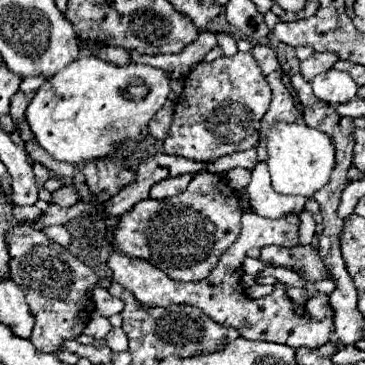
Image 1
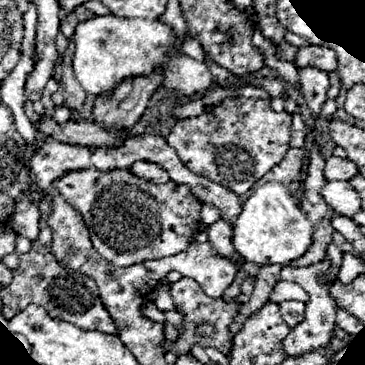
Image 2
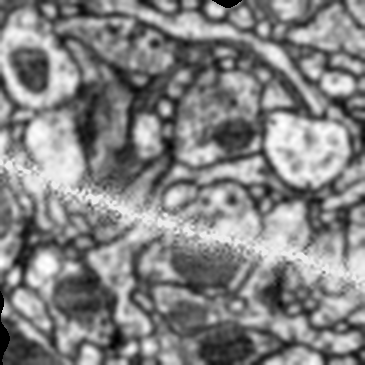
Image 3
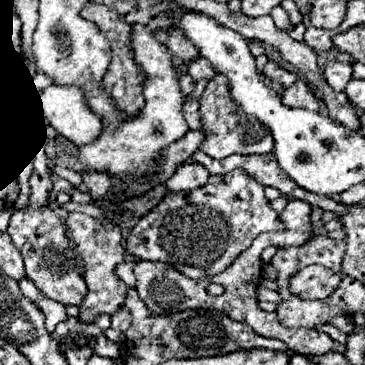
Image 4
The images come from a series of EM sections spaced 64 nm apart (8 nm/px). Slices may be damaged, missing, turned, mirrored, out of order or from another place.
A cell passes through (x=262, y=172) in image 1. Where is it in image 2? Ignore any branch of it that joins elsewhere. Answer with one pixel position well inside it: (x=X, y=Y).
(x=220, y=234)

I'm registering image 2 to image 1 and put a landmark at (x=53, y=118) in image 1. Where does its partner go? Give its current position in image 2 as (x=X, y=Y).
(x=101, y=47)

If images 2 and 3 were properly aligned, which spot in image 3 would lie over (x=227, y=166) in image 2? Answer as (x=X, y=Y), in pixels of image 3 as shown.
(x=232, y=138)

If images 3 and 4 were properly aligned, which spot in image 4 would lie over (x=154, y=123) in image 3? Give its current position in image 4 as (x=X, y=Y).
(x=176, y=107)

